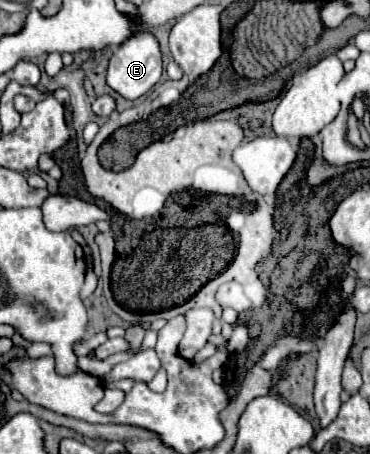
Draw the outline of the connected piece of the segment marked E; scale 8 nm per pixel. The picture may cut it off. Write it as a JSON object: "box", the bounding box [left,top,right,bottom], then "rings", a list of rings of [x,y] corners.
{"box":[107,29,163,101],"rings":[[[143,29],[133,33],[129,39],[125,39],[121,45],[111,49],[111,59],[107,67],[107,85],[117,91],[121,97],[133,101],[143,97],[159,79],[163,73],[163,57],[157,37],[151,29]]]}

